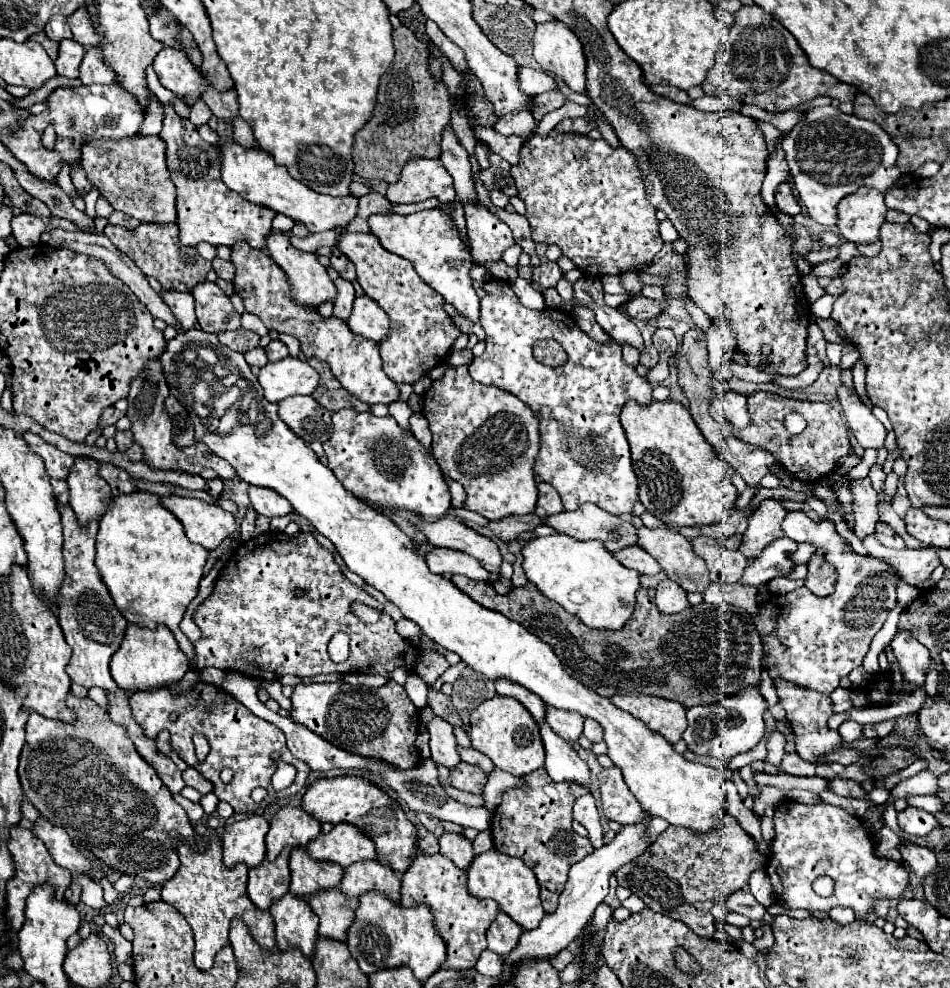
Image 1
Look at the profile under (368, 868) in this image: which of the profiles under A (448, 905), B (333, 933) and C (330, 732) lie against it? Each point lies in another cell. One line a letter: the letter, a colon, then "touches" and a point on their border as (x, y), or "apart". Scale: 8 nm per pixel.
A: touches (399, 891)
B: touches (346, 895)
C: apart

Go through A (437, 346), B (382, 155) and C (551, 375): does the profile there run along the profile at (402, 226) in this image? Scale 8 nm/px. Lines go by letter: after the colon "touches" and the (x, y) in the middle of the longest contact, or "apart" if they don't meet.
A: touches (410, 263)
B: apart
C: touches (479, 309)

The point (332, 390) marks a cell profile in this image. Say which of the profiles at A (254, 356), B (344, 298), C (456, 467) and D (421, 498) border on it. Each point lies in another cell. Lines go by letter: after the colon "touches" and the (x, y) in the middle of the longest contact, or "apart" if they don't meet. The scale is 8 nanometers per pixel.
A: apart
B: apart
C: apart
D: touches (351, 408)

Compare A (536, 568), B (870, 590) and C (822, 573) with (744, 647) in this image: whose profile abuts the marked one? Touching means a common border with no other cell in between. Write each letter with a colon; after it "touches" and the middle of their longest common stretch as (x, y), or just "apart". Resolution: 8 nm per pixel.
A: touches (578, 616)
B: touches (761, 639)
C: apart

